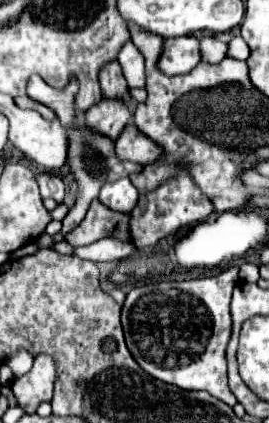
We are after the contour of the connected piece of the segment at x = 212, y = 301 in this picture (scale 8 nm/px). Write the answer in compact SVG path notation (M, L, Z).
M236 266L210 278L196 278L186 282L158 282L130 290L122 306L122 326L128 350L140 364L140 368L152 378L158 378L166 384L174 384L182 390L206 390L214 398L226 402L228 406L234 406L236 398L228 388L226 378L226 344L232 332L230 298L236 284L234 280L238 280Z

